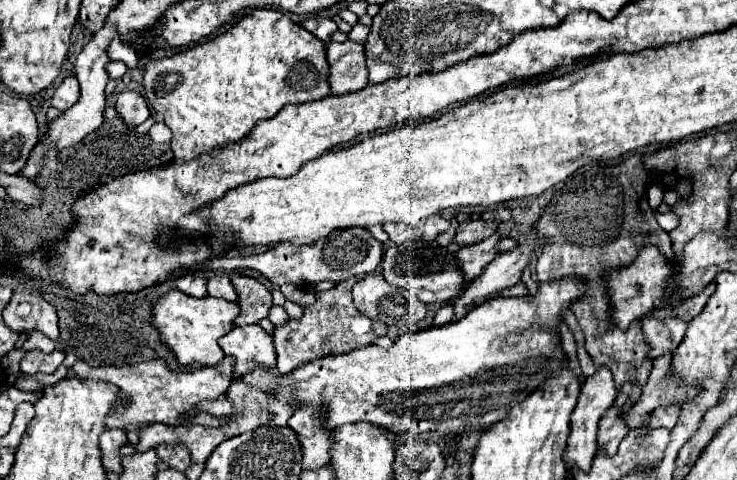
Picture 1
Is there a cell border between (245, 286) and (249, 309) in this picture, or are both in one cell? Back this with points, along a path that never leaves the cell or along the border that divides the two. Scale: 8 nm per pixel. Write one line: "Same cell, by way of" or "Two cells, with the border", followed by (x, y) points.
Same cell, by way of (248, 309)

